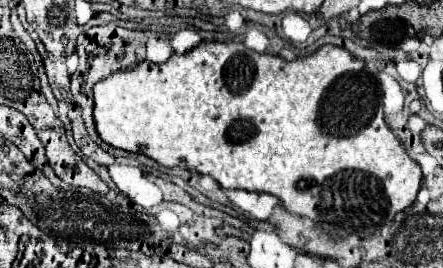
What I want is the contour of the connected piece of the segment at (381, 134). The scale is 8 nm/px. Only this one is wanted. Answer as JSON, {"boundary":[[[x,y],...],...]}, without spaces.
{"boundary":[[[200,42],[196,48],[184,54],[172,54],[162,64],[144,60],[134,70],[114,72],[108,78],[100,80],[94,86],[94,120],[96,120],[96,130],[100,138],[114,148],[146,154],[148,158],[156,160],[162,166],[194,168],[200,174],[210,174],[222,188],[242,188],[250,192],[274,194],[276,198],[280,198],[282,206],[288,212],[306,216],[314,220],[324,232],[336,232],[340,236],[348,236],[348,234],[366,236],[378,230],[380,226],[392,222],[398,212],[414,204],[422,184],[420,164],[408,156],[406,148],[402,146],[402,142],[396,138],[396,134],[390,130],[390,126],[384,120],[380,82],[370,72],[366,72],[364,60],[356,58],[344,46],[334,46],[334,44],[326,44],[306,58],[294,58],[288,62],[282,56],[254,52],[246,48],[242,42]]]}

